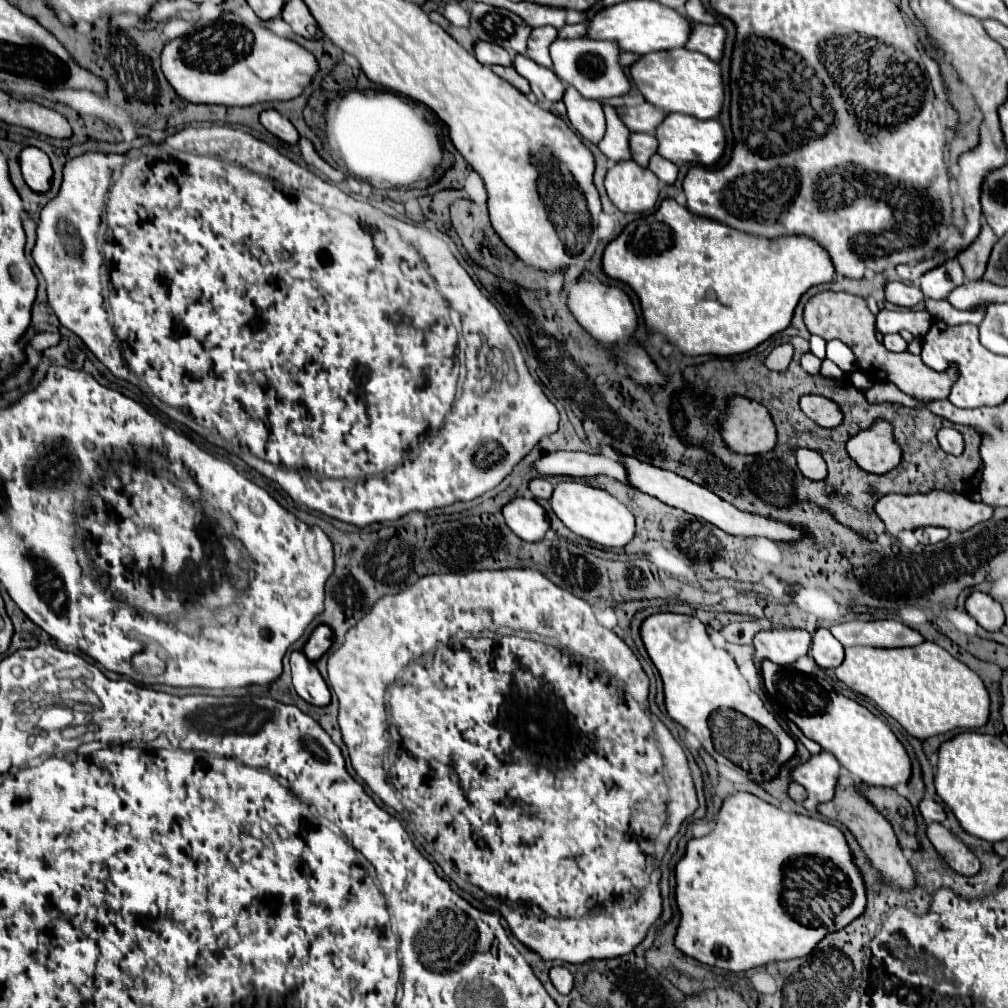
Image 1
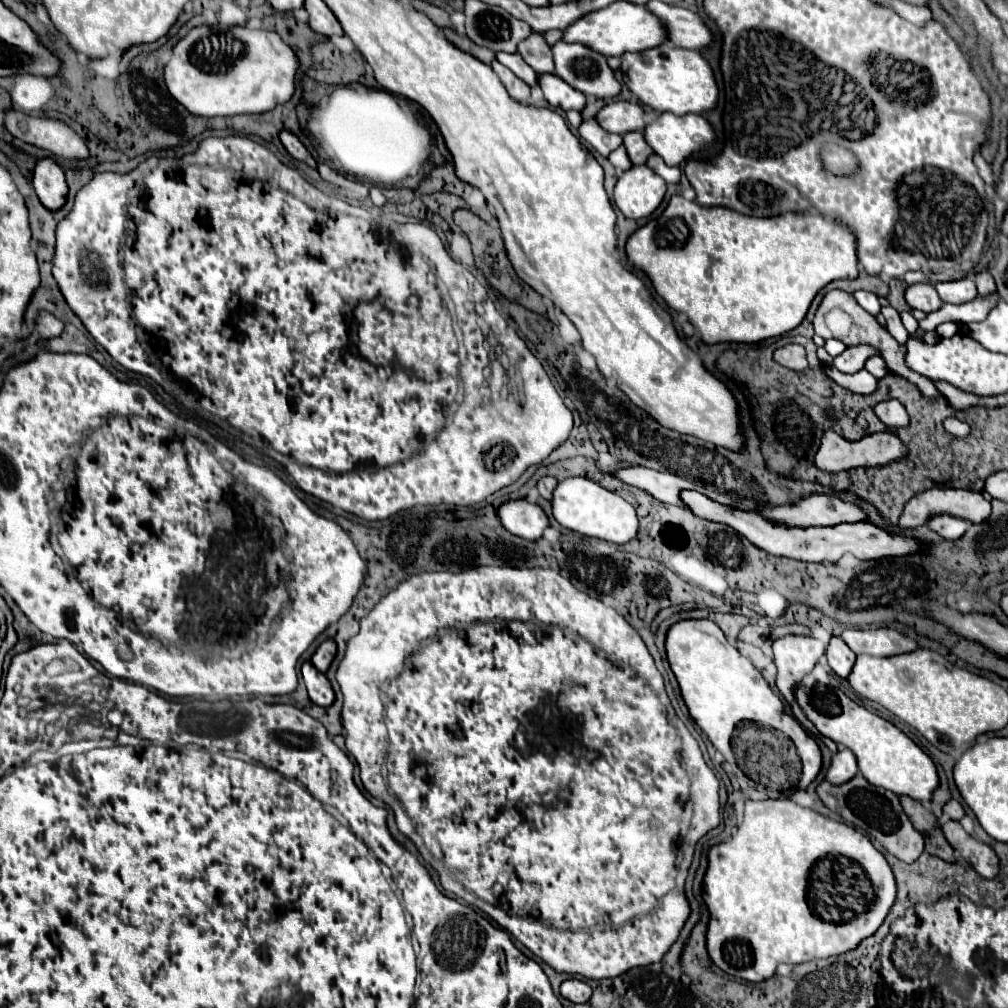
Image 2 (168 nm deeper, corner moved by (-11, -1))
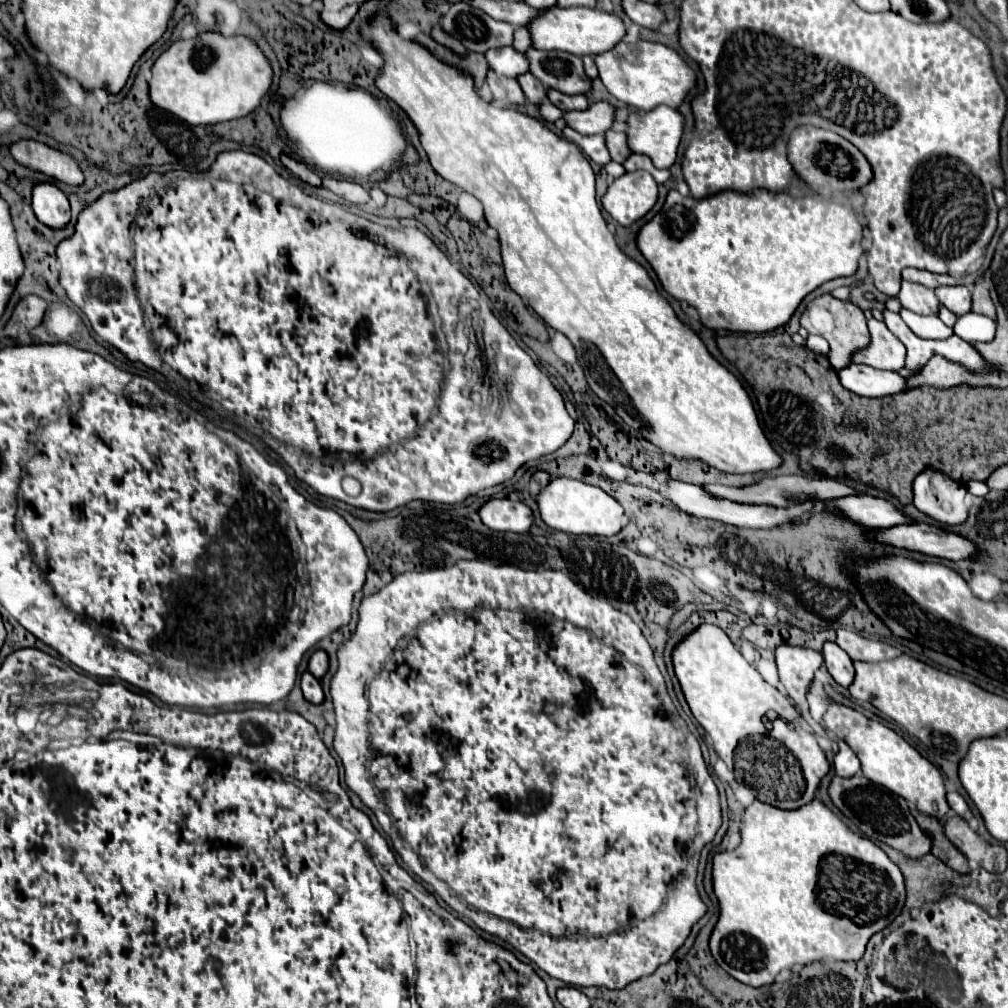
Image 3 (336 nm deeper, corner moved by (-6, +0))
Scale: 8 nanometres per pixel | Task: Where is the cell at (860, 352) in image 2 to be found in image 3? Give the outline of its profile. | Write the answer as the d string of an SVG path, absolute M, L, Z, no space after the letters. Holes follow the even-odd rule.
M870 319L868 329L872 335L872 343L854 355L854 363L864 363L888 371L900 371L904 367L906 347L888 331L888 327L882 321Z

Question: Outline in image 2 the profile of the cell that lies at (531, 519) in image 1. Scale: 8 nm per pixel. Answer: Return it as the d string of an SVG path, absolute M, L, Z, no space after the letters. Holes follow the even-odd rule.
M511 500L499 508L501 524L515 536L527 540L539 540L543 530L549 526L549 520L539 504L527 500Z

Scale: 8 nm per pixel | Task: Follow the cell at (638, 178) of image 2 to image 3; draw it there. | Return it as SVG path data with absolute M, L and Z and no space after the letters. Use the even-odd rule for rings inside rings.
M646 171L624 173L614 179L602 197L602 207L620 225L628 227L642 219L658 199L658 185Z

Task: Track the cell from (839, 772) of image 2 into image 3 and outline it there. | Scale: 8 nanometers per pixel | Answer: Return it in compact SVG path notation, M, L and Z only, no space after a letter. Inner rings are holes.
M838 741L840 751L834 757L834 769L836 775L840 777L854 777L856 773L860 773L860 761L856 757L856 753L848 747L846 741Z

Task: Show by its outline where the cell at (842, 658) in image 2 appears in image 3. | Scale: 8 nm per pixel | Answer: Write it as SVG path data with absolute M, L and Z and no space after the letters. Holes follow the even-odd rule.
M826 643L822 649L822 655L824 655L824 663L830 675L834 677L834 681L842 687L850 687L850 683L854 681L854 667L846 651L842 651L836 643Z

